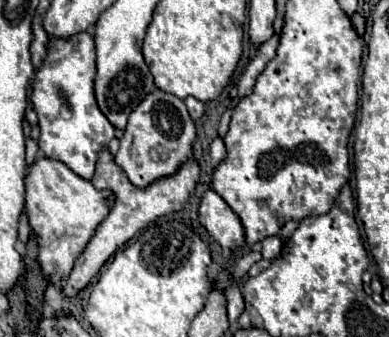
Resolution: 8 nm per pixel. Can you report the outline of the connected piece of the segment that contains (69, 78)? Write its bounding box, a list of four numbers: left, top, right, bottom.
[32,33,114,181]

